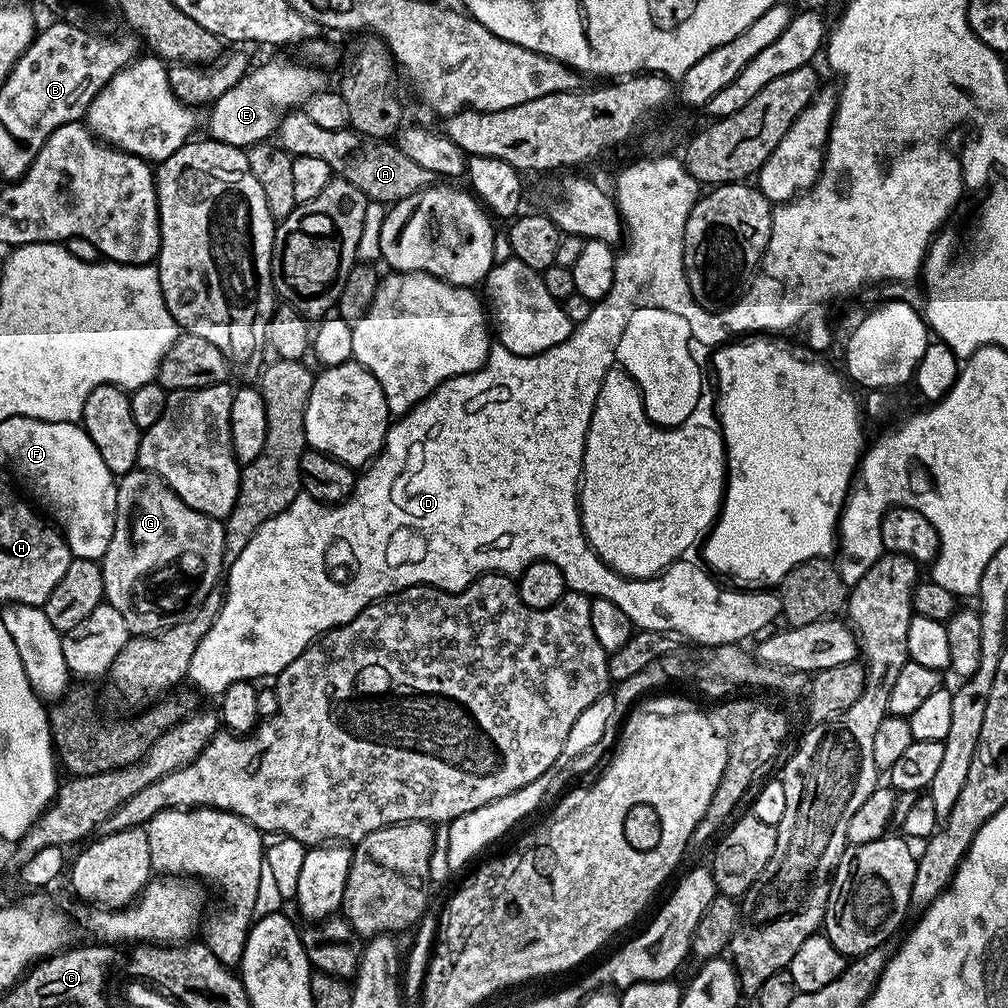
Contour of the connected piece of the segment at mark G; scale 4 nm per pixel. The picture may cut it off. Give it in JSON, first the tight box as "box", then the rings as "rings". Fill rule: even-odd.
{"box":[102,470,226,636],"rings":[[[133,470],[119,477],[116,485],[116,521],[114,522],[114,534],[110,538],[110,546],[104,555],[102,567],[104,570],[104,600],[106,603],[114,606],[114,610],[118,610],[118,614],[122,614],[122,618],[126,618],[126,626],[132,636],[154,636],[157,632],[163,632],[164,629],[174,626],[178,622],[182,622],[187,616],[193,616],[202,606],[202,602],[206,602],[209,594],[217,591],[219,584],[216,583],[219,580],[221,583],[222,573],[226,568],[224,558],[224,525],[221,521],[210,518],[206,514],[202,514],[198,510],[186,506],[186,502],[182,502],[182,498],[178,498],[178,494],[174,494],[174,490],[170,490],[170,486],[162,477],[153,472]],[[164,579],[188,579],[188,584],[152,584],[155,580]]]}

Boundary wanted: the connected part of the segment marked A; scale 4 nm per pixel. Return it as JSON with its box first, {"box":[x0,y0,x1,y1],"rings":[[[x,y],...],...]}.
{"box":[278,110,438,206],"rings":[[[288,110],[280,116],[278,143],[293,157],[323,158],[326,166],[330,166],[333,177],[350,182],[350,186],[362,190],[369,201],[385,206],[410,198],[410,194],[418,194],[423,188],[431,188],[438,180],[430,170],[418,166],[418,162],[411,158],[406,158],[406,154],[402,154],[395,143],[369,140],[347,126],[338,130],[326,130],[316,125],[311,118],[306,118],[302,110]]]}

